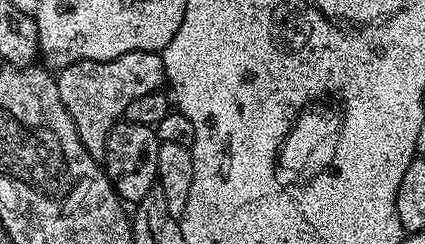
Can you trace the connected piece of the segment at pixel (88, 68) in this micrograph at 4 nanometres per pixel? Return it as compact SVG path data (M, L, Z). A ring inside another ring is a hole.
M128 52L110 60L80 60L60 69L56 73L56 78L59 98L63 98L63 106L67 106L67 114L71 114L71 122L75 122L79 142L83 142L86 150L99 162L105 159L107 134L111 134L114 123L124 117L127 106L131 106L135 98L158 91L166 83L161 52Z

